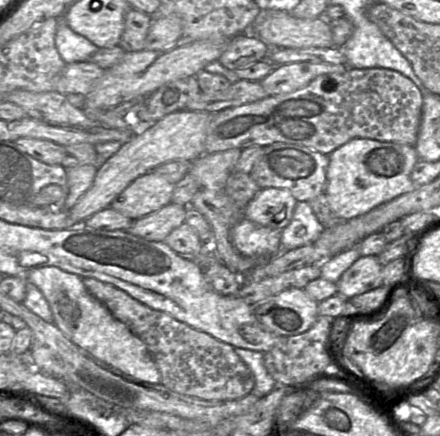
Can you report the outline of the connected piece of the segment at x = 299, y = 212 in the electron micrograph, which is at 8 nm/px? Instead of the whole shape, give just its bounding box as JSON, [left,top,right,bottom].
[280,201,323,250]

